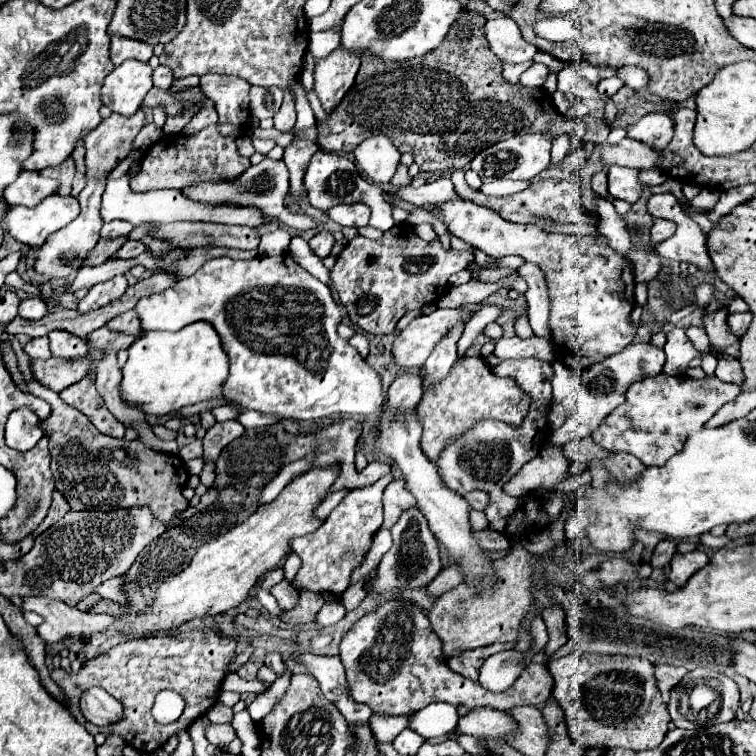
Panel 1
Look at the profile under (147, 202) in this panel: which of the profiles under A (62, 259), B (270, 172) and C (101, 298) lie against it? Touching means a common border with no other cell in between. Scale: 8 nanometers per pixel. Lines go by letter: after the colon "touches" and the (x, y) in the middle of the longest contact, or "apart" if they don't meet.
A: touches (100, 202)
B: touches (227, 202)
C: apart

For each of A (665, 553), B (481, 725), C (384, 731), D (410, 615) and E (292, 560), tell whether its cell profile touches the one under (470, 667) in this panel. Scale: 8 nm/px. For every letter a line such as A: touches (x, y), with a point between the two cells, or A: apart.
A: apart
B: apart
C: apart
D: touches (460, 674)
E: apart

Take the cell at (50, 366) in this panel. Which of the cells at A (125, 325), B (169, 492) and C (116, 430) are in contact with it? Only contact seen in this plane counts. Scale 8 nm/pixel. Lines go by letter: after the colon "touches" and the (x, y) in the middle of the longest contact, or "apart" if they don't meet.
A: apart
B: touches (38, 381)
C: touches (74, 383)

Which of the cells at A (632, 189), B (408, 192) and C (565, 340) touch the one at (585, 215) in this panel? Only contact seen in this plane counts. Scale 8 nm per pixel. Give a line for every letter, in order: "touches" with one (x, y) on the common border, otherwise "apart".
A: apart
B: touches (453, 186)
C: touches (496, 212)

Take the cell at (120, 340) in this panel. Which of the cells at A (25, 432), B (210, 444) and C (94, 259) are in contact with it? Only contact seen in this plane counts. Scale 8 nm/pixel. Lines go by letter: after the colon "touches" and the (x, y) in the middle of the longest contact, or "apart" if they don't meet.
A: apart
B: apart
C: apart

